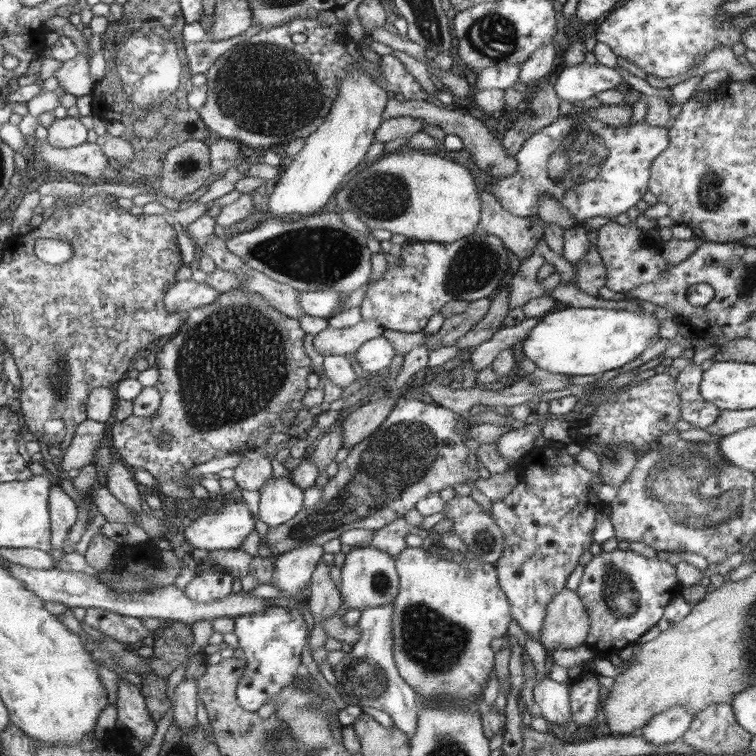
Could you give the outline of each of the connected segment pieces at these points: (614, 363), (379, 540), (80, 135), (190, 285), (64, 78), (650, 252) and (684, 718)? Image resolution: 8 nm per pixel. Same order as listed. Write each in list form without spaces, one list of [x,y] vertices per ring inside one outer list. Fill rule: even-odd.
[[[567,307],[556,310],[542,317],[536,326],[530,330],[528,338],[522,342],[524,356],[532,360],[537,368],[554,374],[568,376],[602,376],[606,371],[620,369],[639,357],[643,351],[650,347],[652,338],[658,334],[662,321],[656,319],[655,313],[643,309],[643,312],[630,312],[629,310],[608,310],[605,308],[574,308]]]
[[[403,515],[389,525],[384,526],[384,528],[375,530],[369,541],[360,543],[357,546],[374,546],[375,549],[386,551],[389,555],[393,555],[395,558],[397,554],[400,554],[402,550],[408,547],[404,540],[404,537],[408,533],[408,529],[409,524],[406,519],[404,519]]]
[[[65,117],[55,119],[53,124],[48,128],[47,142],[50,146],[58,148],[74,148],[86,143],[88,128],[82,126],[78,117]]]
[[[192,279],[181,280],[171,286],[166,294],[166,310],[176,313],[178,318],[185,319],[188,311],[212,304],[221,292],[206,283],[197,283]]]
[[[82,54],[63,62],[62,67],[53,74],[59,86],[72,96],[86,96],[91,94],[94,83],[90,79],[89,61]]]
[[[611,220],[597,229],[594,235],[596,236],[595,244],[607,267],[605,286],[610,290],[621,293],[628,292],[637,286],[656,282],[665,272],[668,274],[667,270],[670,264],[664,260],[660,250],[656,250],[648,240],[646,242],[642,240],[642,232],[634,222],[624,226]]]
[[[679,704],[667,712],[657,714],[639,733],[650,744],[674,742],[688,730],[693,716],[683,704]]]

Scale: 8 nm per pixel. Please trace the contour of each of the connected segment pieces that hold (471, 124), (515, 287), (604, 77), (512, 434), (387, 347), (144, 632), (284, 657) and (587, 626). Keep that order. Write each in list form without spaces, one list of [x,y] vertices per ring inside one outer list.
[[[390,97],[388,104],[385,106],[384,119],[396,118],[398,116],[411,116],[424,121],[426,125],[439,126],[446,135],[455,135],[463,140],[463,144],[470,151],[474,164],[484,170],[494,179],[503,179],[512,176],[517,171],[517,160],[515,156],[509,156],[506,149],[501,145],[501,140],[494,137],[490,128],[485,126],[479,119],[472,117],[468,113],[461,113],[455,108],[440,107],[427,100],[412,100],[406,98],[405,101],[398,101]]]
[[[534,253],[528,261],[522,262],[510,285],[509,312],[513,308],[523,307],[529,300],[546,294],[542,282],[536,279],[536,273],[544,263],[546,263],[544,256],[537,253]]]
[[[583,62],[576,66],[564,67],[555,83],[555,91],[561,101],[576,102],[576,100],[586,100],[596,96],[598,92],[617,88],[617,84],[625,84],[624,78],[614,68],[604,66],[600,63],[590,65]]]
[[[531,419],[531,425],[525,425],[513,431],[507,431],[497,440],[498,455],[506,462],[519,461],[534,448],[535,437],[541,434],[541,422]]]
[[[380,336],[366,342],[355,356],[365,374],[377,374],[380,370],[389,368],[392,359],[397,355],[392,343]]]
[[[86,608],[83,620],[102,634],[127,644],[142,641],[148,634],[154,634],[154,630],[148,630],[140,618],[122,616],[102,608]]]
[[[268,608],[264,612],[256,612],[256,614],[246,614],[242,616],[235,616],[235,629],[239,640],[238,647],[240,647],[246,655],[246,661],[243,661],[243,678],[238,678],[237,698],[246,710],[257,712],[263,704],[266,704],[277,694],[281,693],[295,680],[298,675],[298,668],[302,664],[302,652],[306,646],[306,636],[308,636],[308,626],[304,621],[304,616],[296,608]]]
[[[562,590],[553,597],[546,614],[540,642],[548,652],[586,644],[591,630],[590,614],[577,591]]]

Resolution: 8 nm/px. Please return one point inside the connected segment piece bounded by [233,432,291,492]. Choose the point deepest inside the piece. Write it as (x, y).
(255, 468)

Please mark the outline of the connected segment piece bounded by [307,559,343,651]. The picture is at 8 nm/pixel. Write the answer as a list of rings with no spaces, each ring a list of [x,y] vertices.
[[[324,559],[316,565],[309,582],[310,595],[307,604],[314,618],[314,628],[311,629],[309,648],[318,650],[326,642],[327,632],[324,630],[324,621],[331,616],[338,615],[338,608],[342,606],[343,598],[340,591],[330,578],[330,568]]]

